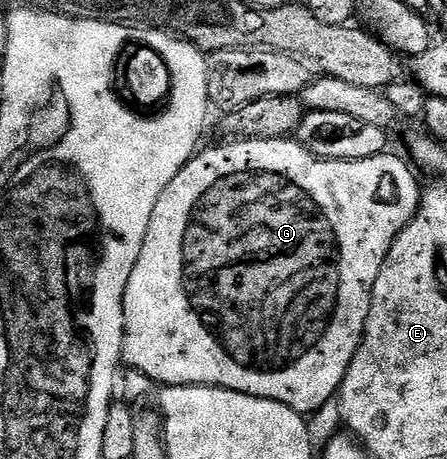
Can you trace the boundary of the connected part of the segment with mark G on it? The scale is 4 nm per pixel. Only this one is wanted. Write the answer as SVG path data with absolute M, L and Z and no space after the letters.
M292 137L272 138L271 140L250 138L238 141L234 146L237 146L234 150L229 146L213 146L210 150L202 149L194 154L193 159L179 172L179 176L175 176L175 180L171 180L171 184L167 184L163 196L159 196L159 204L155 204L155 212L151 212L151 224L147 228L147 236L143 240L143 248L139 252L139 260L131 272L131 280L127 280L125 299L123 300L125 335L123 336L121 361L126 367L130 366L128 368L130 371L144 374L150 383L161 382L160 385L162 387L217 386L221 390L234 390L240 394L250 394L256 398L269 398L273 402L278 402L287 408L291 408L296 414L310 416L309 414L315 413L316 410L323 409L332 398L334 401L338 397L343 380L347 376L347 368L351 364L355 352L361 347L361 339L365 337L365 325L367 324L369 309L371 308L371 292L375 288L375 280L379 280L379 272L383 268L383 260L387 260L387 252L391 252L391 244L397 239L399 232L403 232L405 225L417 215L417 210L421 206L423 186L422 183L417 183L416 176L418 177L418 175L415 173L414 167L404 157L402 157L403 159L396 158L393 152L371 156L367 160L349 162L345 158L316 158L306 146L302 146L300 142Z

